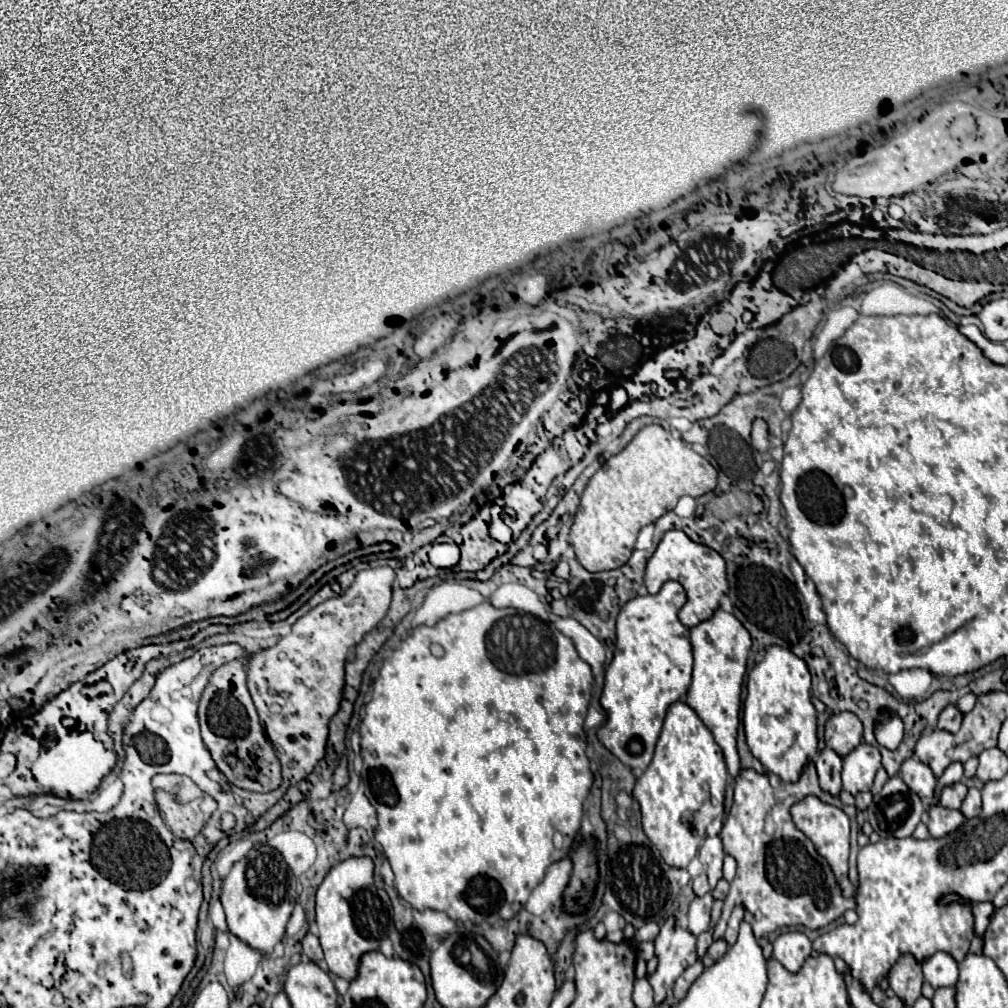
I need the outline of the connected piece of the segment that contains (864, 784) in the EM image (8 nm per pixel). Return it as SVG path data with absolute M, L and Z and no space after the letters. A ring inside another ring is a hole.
M862 742L850 754L842 758L842 786L850 794L868 790L874 782L876 770L882 766L880 750L872 744Z

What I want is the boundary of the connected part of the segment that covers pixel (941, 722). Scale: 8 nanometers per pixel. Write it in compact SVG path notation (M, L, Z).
M950 704L948 708L944 708L944 712L940 712L938 716L938 728L942 730L948 730L948 732L958 732L960 730L960 724L962 724L962 712Z

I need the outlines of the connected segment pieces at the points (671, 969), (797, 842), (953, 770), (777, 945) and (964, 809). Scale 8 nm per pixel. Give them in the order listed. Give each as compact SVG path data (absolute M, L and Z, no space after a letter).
M670 916L662 926L654 940L658 968L648 978L654 988L654 1002L660 1004L668 990L672 990L674 980L698 960L696 954L696 936L682 928L674 916Z
M810 762L798 782L780 782L772 786L766 774L756 772L754 768L742 770L736 778L734 790L734 808L730 810L720 838L724 842L724 852L732 854L738 862L738 870L734 880L730 882L730 892L724 900L722 916L714 926L714 938L722 938L726 930L728 916L736 904L744 904L754 914L754 934L756 938L766 936L782 926L806 926L806 928L822 928L842 916L848 908L856 908L854 898L842 898L836 878L830 866L824 862L820 854L816 854L812 842L804 838L800 830L792 824L790 806L802 800L808 794L816 794L828 804L844 810L852 822L852 850L850 850L850 880L858 884L858 868L856 854L860 850L856 836L856 808L840 802L838 796L824 792L818 784L816 766Z
M956 762L956 764L950 764L948 768L946 768L946 772L938 778L938 786L935 789L935 801L939 800L940 790L944 788L944 786L950 786L950 784L954 784L954 782L960 782L964 778L964 766L960 764L960 762Z
M798 930L784 932L774 940L774 958L790 972L798 972L804 960L812 954L812 940Z
M970 788L966 798L964 798L964 804L960 806L960 812L966 816L966 818L974 818L978 816L980 812L980 790L978 788Z

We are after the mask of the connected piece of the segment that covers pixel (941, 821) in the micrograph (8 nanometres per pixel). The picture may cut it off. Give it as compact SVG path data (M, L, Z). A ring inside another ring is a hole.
M934 804L932 808L928 808L926 814L928 814L926 826L930 830L930 836L934 838L942 838L944 834L954 832L964 822L964 816L958 810L950 810L940 804Z

